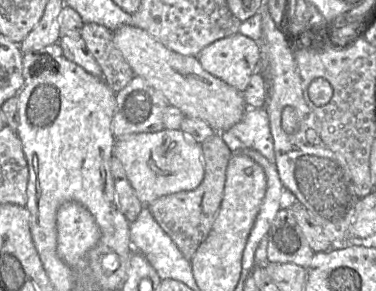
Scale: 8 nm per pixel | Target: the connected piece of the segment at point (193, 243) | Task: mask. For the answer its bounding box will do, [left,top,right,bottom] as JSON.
[147,132,233,261]

